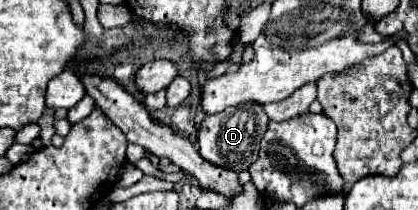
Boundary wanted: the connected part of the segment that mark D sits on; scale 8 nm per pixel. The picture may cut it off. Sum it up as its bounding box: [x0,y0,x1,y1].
[198,102,270,172]

